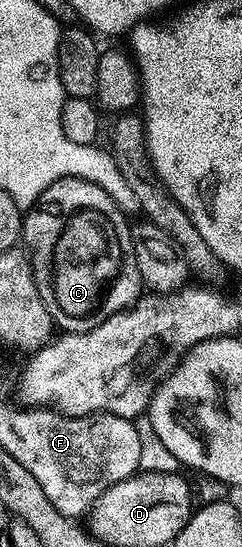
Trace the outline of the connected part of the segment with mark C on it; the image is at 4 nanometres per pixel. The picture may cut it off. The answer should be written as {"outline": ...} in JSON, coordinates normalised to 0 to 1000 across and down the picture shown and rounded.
{"outline":[[[252,325],[248,329],[231,329],[231,336],[215,336],[186,347],[186,351],[140,367],[140,375],[95,389],[87,448],[116,459],[124,490],[149,527],[165,534],[165,548],[182,556],[182,563],[198,563],[211,590],[219,590],[244,605],[326,611],[351,603],[372,603],[397,592],[446,585],[446,578],[488,574],[500,567],[533,567],[591,536],[587,506],[562,490],[554,448],[537,437],[541,408],[533,404],[521,406],[521,399],[525,393],[463,366],[463,358],[446,358],[446,351],[430,351],[430,344],[413,344],[397,336],[380,336],[343,325]]]}

